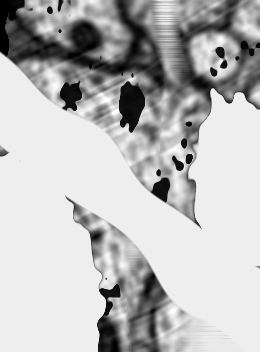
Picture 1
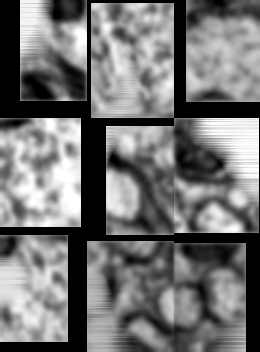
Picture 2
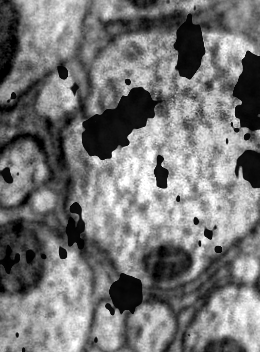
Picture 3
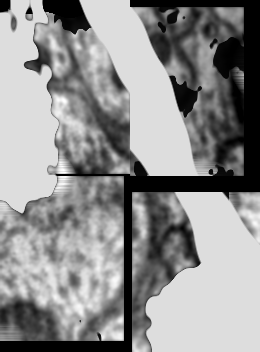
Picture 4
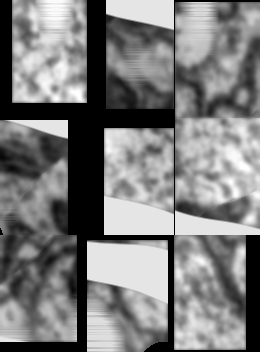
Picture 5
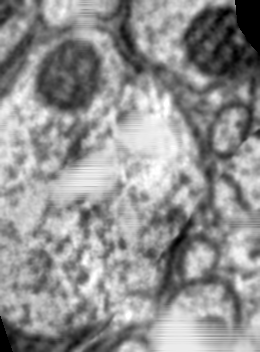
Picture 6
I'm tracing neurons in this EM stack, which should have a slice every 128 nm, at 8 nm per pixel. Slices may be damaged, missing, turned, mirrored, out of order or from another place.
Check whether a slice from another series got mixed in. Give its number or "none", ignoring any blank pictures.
none

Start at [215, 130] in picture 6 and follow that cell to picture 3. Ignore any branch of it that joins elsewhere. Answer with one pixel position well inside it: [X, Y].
[23, 166]

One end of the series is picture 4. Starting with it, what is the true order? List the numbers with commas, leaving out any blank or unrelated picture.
4, 6, 1, 5, 2, 3

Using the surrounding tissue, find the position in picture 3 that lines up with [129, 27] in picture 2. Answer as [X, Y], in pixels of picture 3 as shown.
[175, 120]

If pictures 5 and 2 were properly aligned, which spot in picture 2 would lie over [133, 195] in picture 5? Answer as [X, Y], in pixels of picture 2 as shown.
[73, 150]

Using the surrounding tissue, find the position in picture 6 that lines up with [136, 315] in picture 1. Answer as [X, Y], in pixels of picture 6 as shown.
[117, 49]

